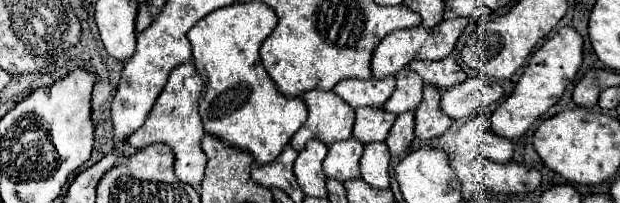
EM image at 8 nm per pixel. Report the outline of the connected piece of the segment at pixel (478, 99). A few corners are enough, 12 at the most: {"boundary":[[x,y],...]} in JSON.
{"boundary":[[473,76],[441,94],[449,118],[469,118],[497,102],[503,88]]}

